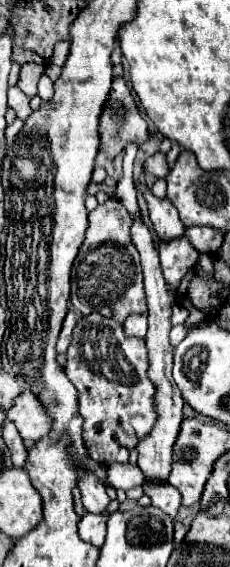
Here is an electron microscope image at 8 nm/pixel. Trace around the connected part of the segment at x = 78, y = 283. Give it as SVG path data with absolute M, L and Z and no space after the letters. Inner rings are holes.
M108 198L88 214L88 222L86 240L72 266L72 308L82 316L96 310L116 322L124 322L128 312L146 312L146 292L140 280L140 254L130 240L132 218L128 210L120 200Z

